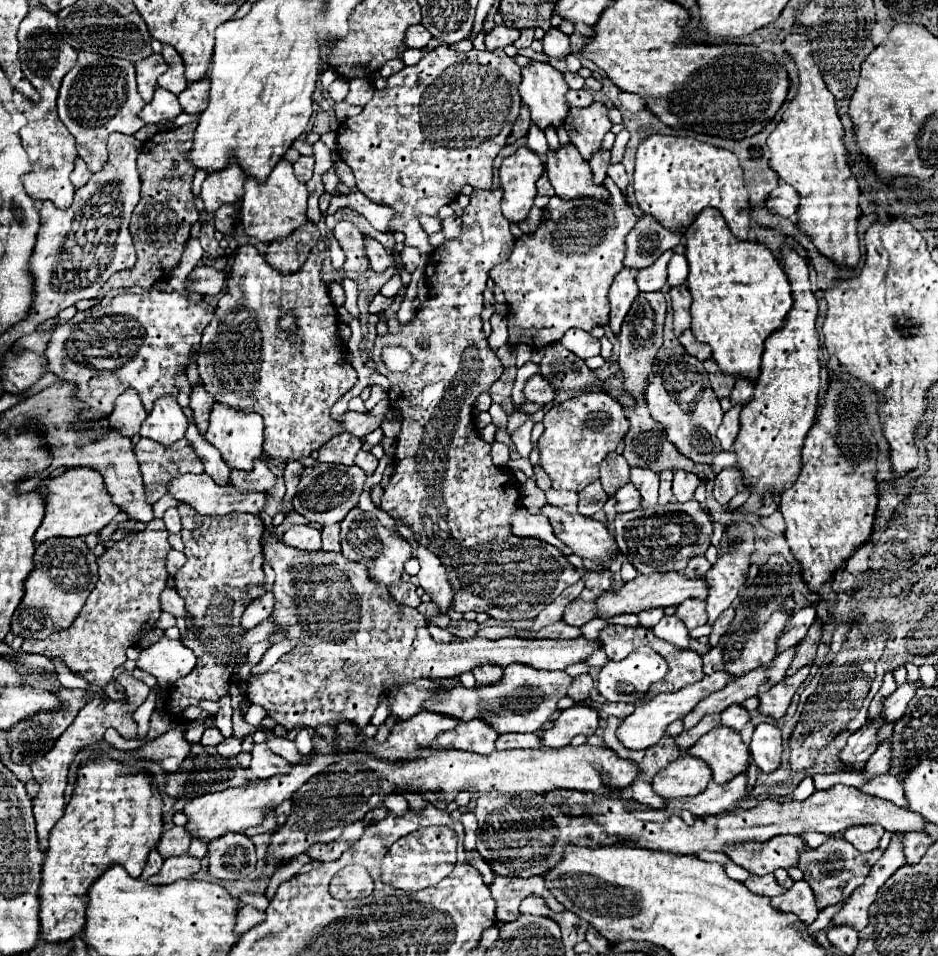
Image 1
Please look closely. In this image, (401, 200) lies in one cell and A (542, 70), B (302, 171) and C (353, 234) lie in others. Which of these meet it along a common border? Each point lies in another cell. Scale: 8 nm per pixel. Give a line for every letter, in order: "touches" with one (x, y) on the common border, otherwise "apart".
A: touches (518, 89)
B: apart
C: apart

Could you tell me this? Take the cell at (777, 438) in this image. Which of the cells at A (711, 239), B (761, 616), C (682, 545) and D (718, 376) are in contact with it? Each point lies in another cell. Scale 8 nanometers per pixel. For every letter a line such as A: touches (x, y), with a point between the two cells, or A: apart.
A: touches (782, 321)
B: apart
C: apart
D: apart

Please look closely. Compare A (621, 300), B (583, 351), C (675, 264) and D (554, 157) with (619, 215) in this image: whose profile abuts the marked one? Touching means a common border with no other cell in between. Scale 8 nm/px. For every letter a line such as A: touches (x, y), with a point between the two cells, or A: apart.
A: touches (608, 297)
B: touches (571, 328)
C: apart
D: touches (608, 192)

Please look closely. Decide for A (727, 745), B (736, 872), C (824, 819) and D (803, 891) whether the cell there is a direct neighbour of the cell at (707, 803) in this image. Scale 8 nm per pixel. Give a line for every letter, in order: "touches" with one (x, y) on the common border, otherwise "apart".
A: touches (728, 780)
B: apart
C: touches (656, 820)
D: apart

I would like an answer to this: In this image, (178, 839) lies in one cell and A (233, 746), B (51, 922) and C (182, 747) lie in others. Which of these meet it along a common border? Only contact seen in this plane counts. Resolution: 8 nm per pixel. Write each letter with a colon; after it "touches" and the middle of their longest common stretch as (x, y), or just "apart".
A: apart
B: touches (159, 838)
C: apart

